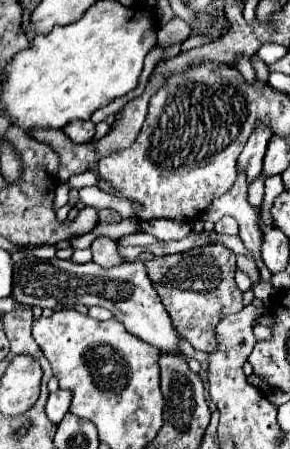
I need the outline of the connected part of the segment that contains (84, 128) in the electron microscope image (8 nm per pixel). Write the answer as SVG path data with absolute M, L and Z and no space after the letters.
M86 120L86 122L70 122L70 126L66 126L64 132L76 144L86 144L86 142L92 142L94 140L96 126L94 126L92 120Z

